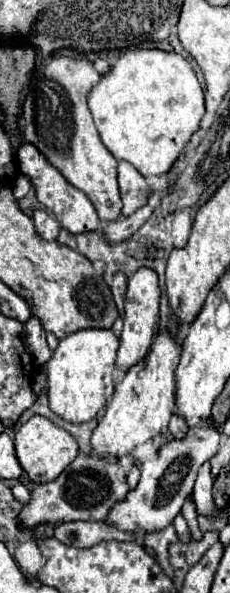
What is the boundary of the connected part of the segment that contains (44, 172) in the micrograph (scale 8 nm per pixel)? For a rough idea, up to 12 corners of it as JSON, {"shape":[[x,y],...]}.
{"shape":[[32,143],[16,157],[36,197],[70,233],[100,229],[86,193]]}

